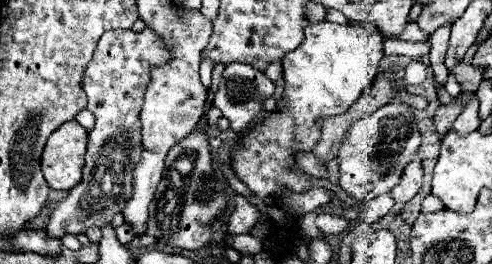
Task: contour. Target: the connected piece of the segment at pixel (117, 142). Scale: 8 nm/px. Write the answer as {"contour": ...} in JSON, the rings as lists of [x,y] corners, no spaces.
{"contour":[[[148,26],[142,32],[110,30],[102,34],[82,80],[88,96],[88,110],[96,116],[96,126],[88,134],[84,176],[54,208],[46,226],[50,238],[86,234],[90,226],[104,228],[112,222],[114,214],[126,206],[126,198],[130,198],[130,170],[134,170],[134,162],[138,162],[142,154],[140,110],[146,86],[150,84],[150,70],[162,66],[170,58],[166,42]]]}

